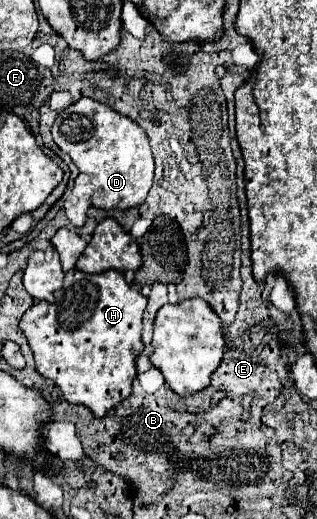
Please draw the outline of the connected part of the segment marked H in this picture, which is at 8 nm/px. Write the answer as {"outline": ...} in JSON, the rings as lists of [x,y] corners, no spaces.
{"outline":[[[73,268],[65,274],[63,288],[55,292],[55,302],[40,301],[33,304],[23,314],[19,326],[33,350],[37,372],[53,380],[61,388],[67,402],[83,404],[101,418],[131,394],[131,382],[137,376],[135,356],[143,350],[141,316],[145,306],[147,298],[139,290],[131,288],[121,272],[109,270],[103,274],[85,274]]]}

